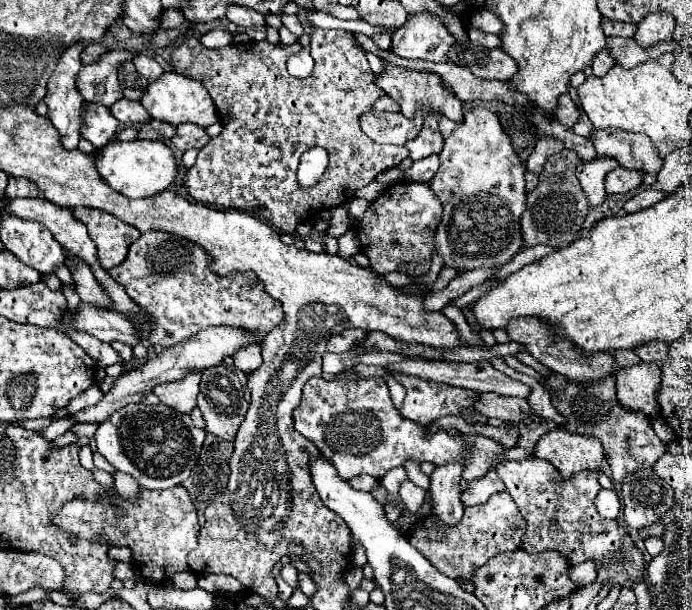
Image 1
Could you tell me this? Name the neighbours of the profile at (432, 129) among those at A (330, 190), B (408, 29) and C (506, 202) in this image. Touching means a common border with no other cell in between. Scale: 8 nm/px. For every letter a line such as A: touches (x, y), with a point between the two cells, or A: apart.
A: touches (406, 150)
B: apart
C: touches (440, 133)

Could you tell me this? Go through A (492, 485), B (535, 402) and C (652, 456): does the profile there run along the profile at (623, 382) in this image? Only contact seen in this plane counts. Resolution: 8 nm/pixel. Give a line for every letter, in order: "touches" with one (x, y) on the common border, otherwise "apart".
A: apart
B: apart
C: touches (626, 406)

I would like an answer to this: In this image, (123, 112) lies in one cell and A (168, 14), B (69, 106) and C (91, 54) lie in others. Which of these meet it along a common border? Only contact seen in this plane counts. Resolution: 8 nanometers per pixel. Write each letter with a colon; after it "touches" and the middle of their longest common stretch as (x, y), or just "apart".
A: apart
B: apart
C: apart

